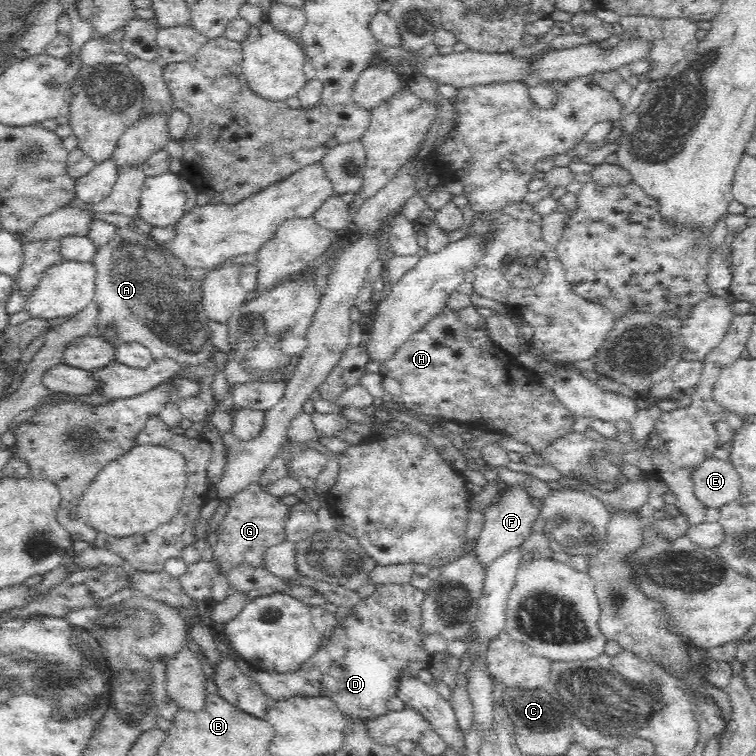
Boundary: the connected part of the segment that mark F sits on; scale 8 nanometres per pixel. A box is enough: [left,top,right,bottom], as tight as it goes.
[475,485,542,565]

